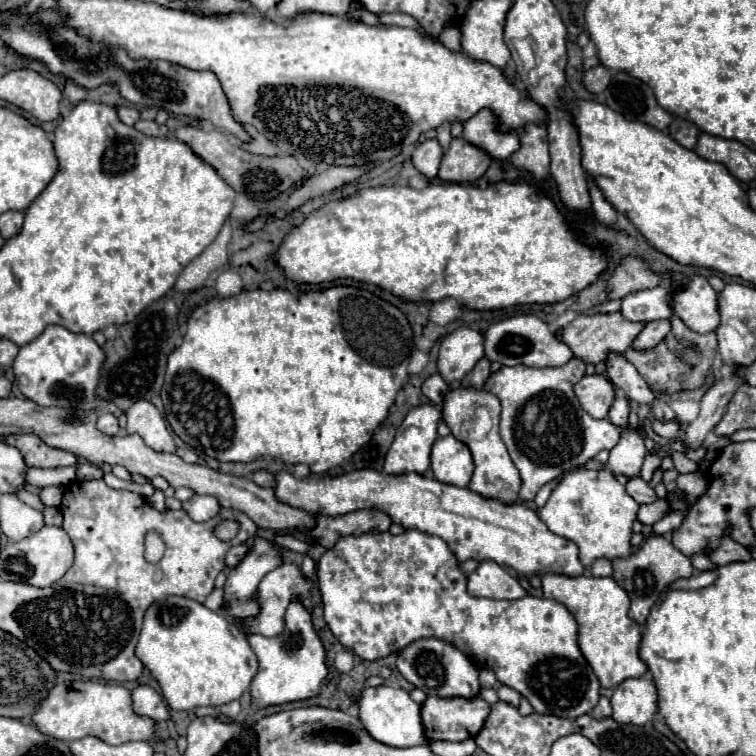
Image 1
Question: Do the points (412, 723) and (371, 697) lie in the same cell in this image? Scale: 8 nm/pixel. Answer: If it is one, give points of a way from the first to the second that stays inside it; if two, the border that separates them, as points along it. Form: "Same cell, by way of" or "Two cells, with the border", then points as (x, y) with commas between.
Same cell, by way of (376, 702)

